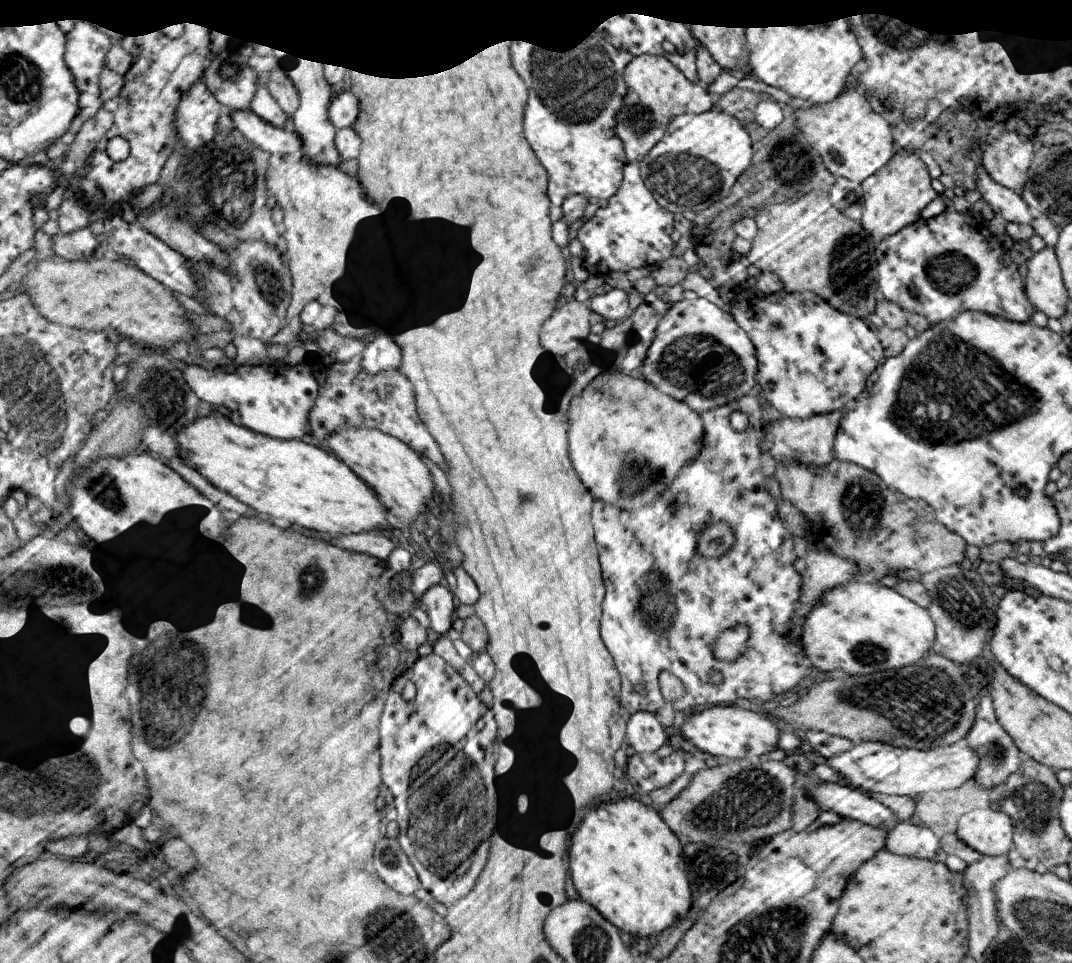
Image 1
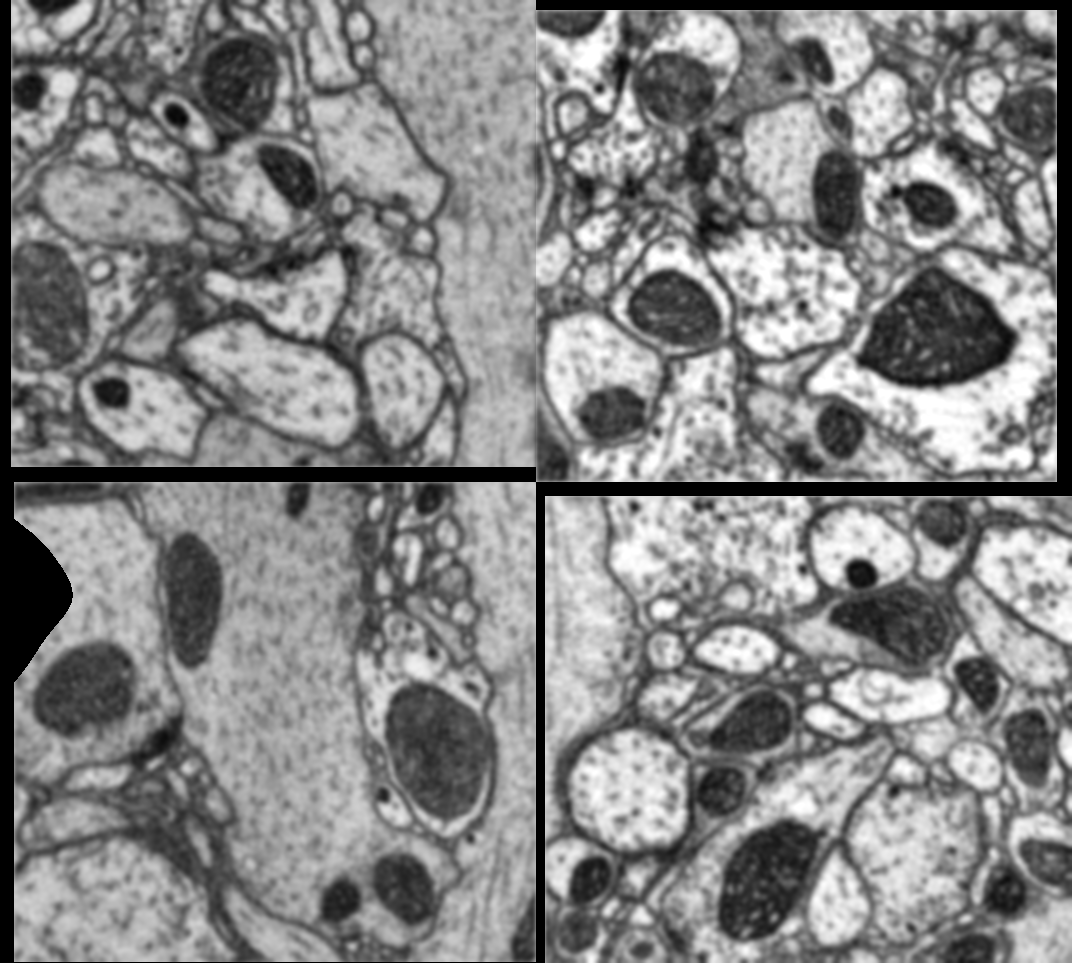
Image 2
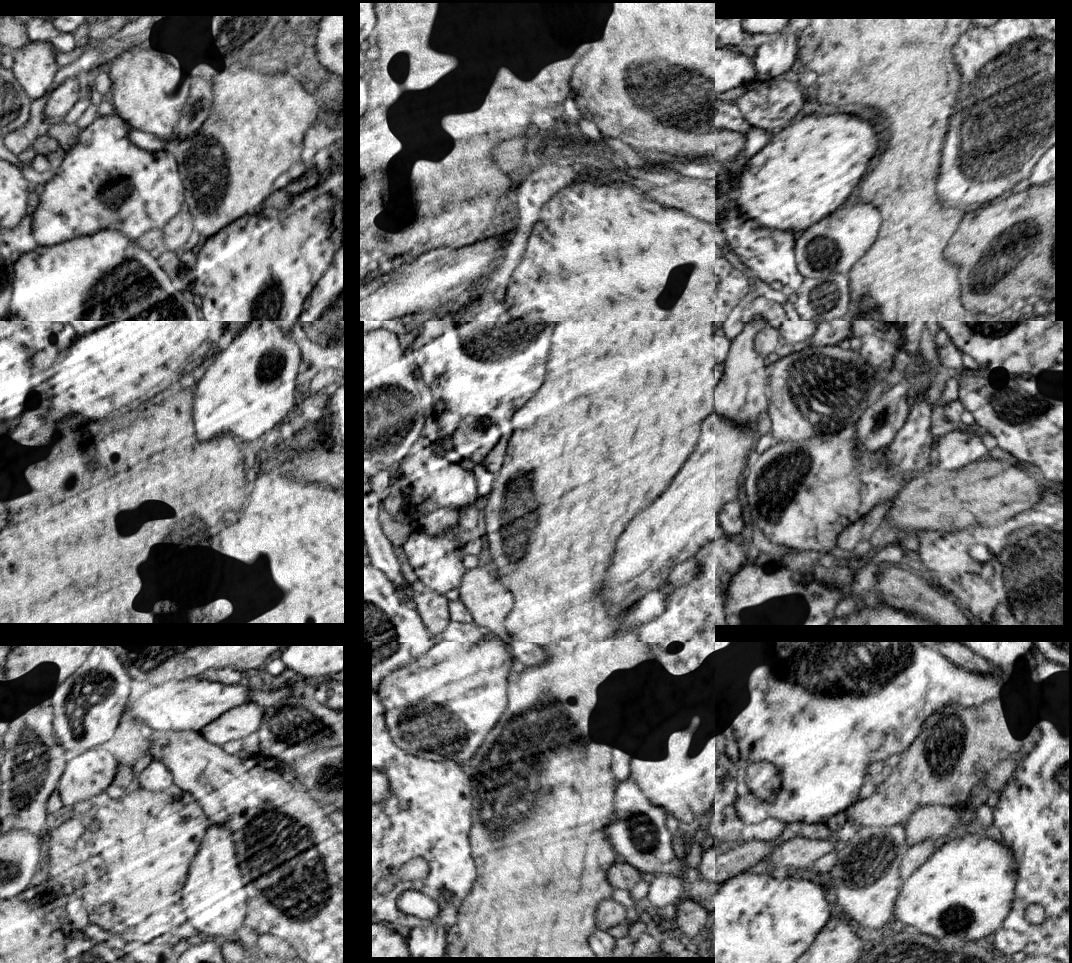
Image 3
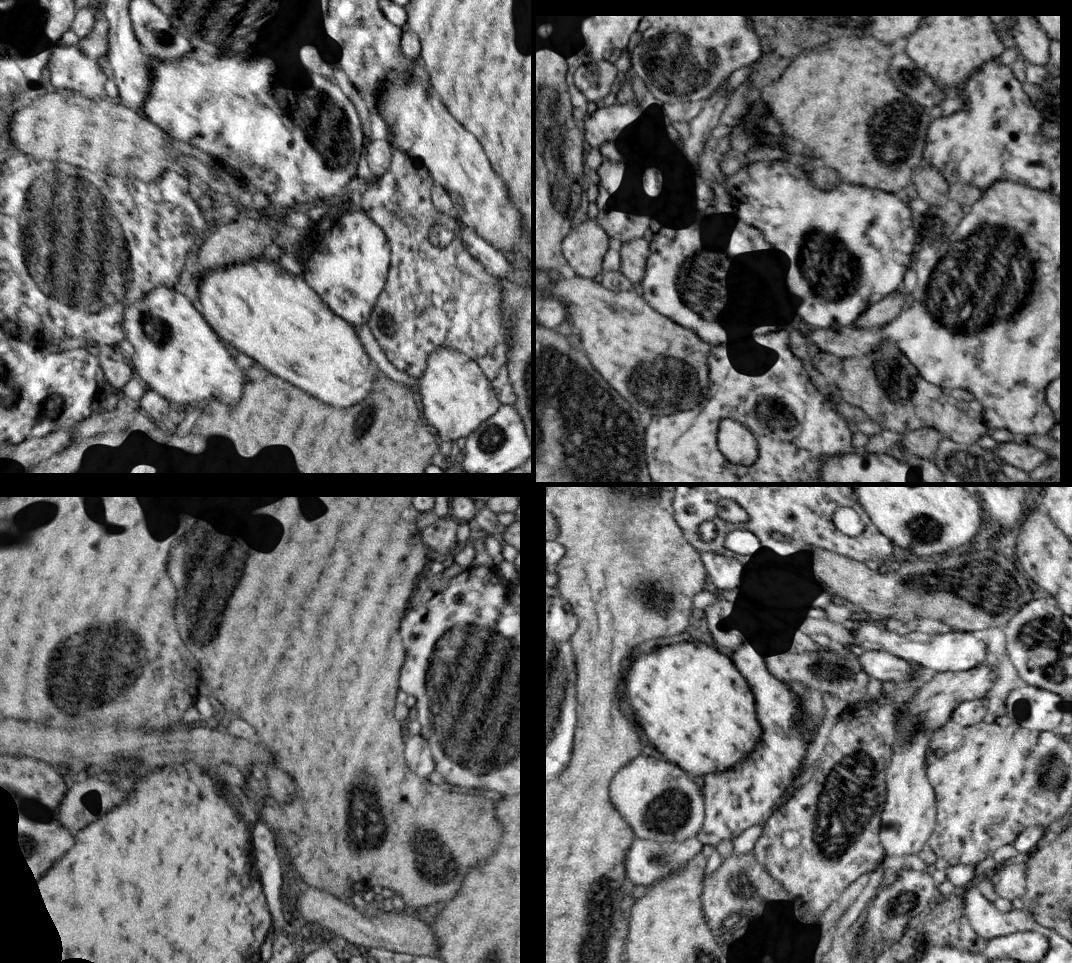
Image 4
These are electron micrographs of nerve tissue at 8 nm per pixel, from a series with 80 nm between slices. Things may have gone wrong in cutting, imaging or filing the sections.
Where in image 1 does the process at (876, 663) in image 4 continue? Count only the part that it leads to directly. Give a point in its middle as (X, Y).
(854, 805)

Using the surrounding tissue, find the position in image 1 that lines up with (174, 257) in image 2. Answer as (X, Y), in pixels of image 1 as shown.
(150, 344)

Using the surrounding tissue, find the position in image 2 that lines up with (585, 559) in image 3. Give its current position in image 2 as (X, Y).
(489, 201)

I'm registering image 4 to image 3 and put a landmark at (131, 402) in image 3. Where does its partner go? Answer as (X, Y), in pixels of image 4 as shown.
(313, 393)

